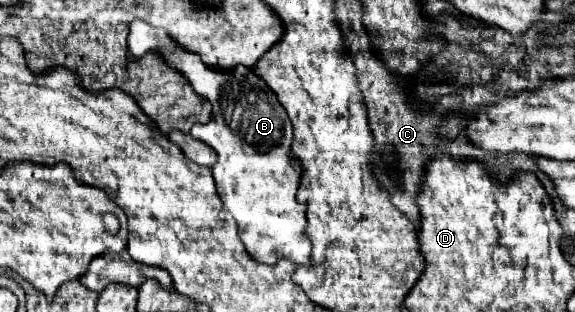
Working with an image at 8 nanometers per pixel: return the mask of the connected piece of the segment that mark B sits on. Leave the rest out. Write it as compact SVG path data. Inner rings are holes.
M134 20L130 24L130 34L128 34L128 58L138 60L148 52L162 56L164 62L170 64L170 68L174 68L176 72L180 72L186 78L186 82L194 88L196 94L200 94L202 98L206 98L212 104L212 122L216 122L216 124L212 124L212 122L194 124L190 134L196 140L202 140L208 146L212 146L218 154L218 160L212 166L216 188L224 202L224 208L232 214L232 218L238 224L238 236L240 236L242 244L246 246L246 250L258 262L264 262L264 264L276 264L276 260L280 260L280 258L292 260L294 264L310 264L310 240L304 236L306 206L296 202L296 188L300 184L302 168L296 164L296 160L292 158L292 152L290 152L292 124L288 120L286 110L282 108L282 104L278 102L274 92L268 88L268 84L260 76L256 76L252 70L248 70L246 66L236 66L232 70L220 70L220 68L202 64L198 54L182 48L170 34L166 34L166 30L152 28L150 24L146 24L142 20Z

